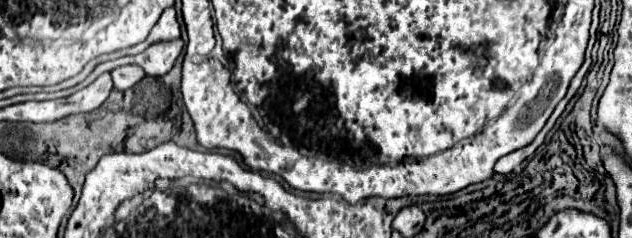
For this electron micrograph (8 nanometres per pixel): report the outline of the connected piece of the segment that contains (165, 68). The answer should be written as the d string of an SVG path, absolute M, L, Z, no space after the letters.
M171 40L171 42L159 42L159 44L153 44L149 46L145 52L137 54L137 56L125 56L125 58L117 58L117 60L111 60L111 62L103 62L99 64L81 84L69 88L69 90L61 90L61 92L53 92L53 94L45 94L45 92L37 92L37 94L21 94L21 96L51 96L51 98L63 98L63 96L69 96L85 86L89 86L93 80L97 80L103 72L111 72L115 70L117 66L125 66L125 64L139 64L145 68L145 74L147 76L163 76L167 74L177 56L181 54L183 50L183 40Z

